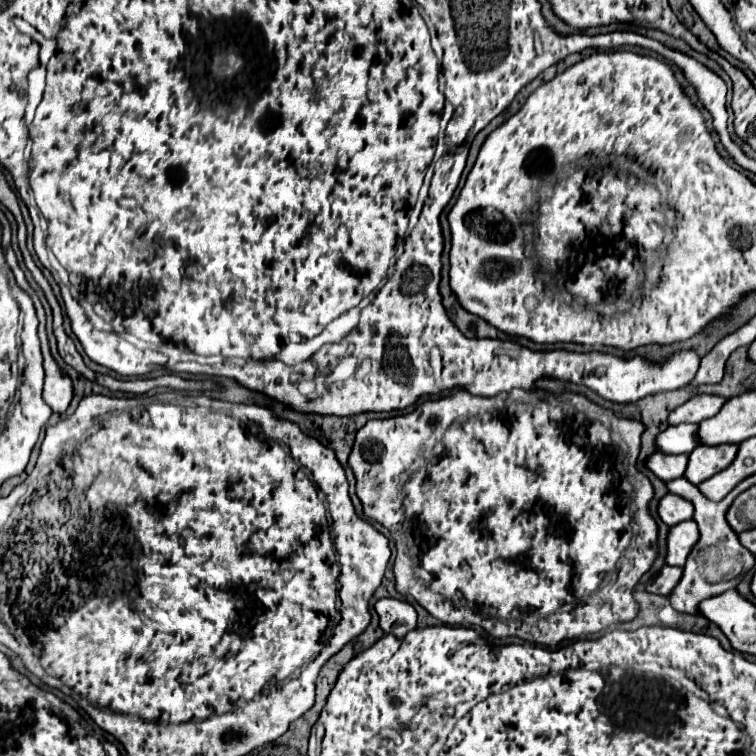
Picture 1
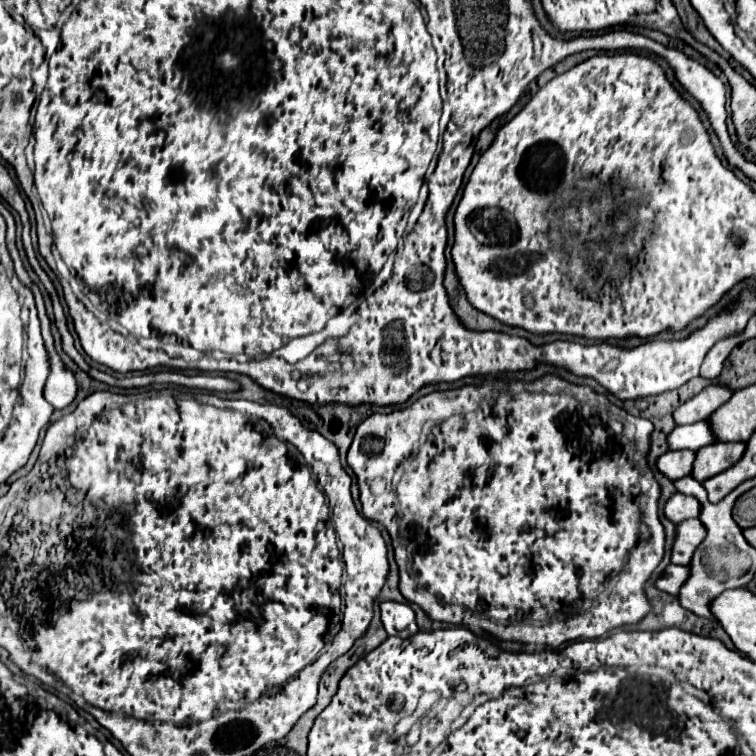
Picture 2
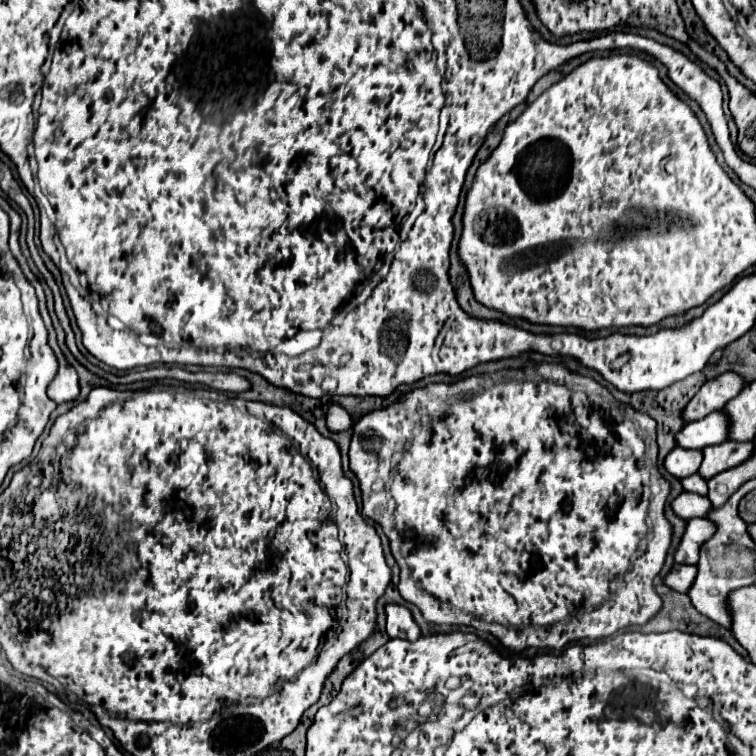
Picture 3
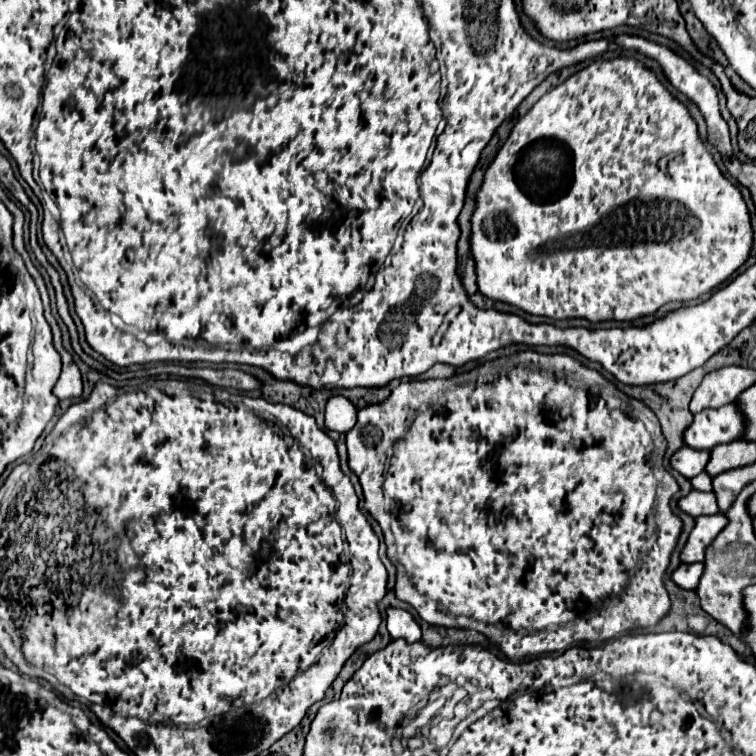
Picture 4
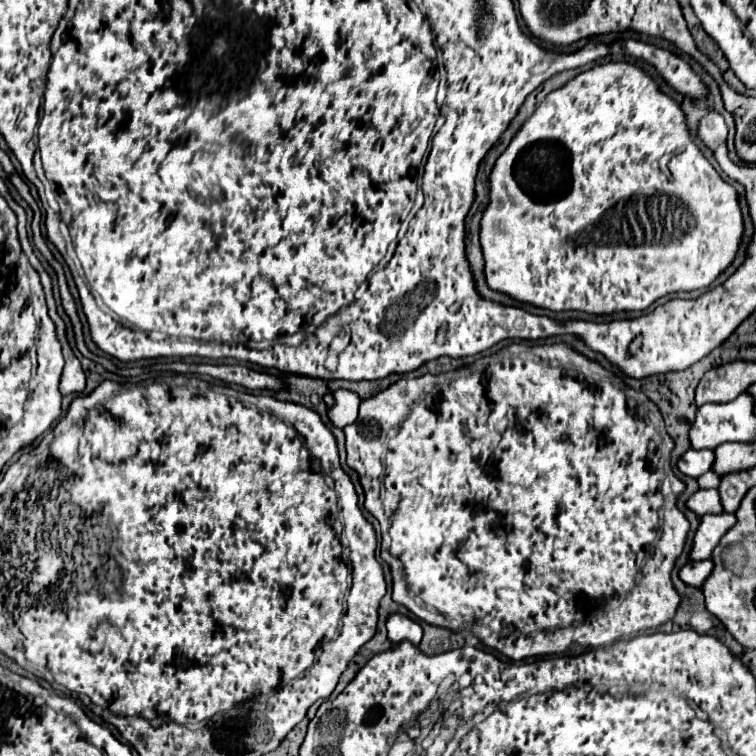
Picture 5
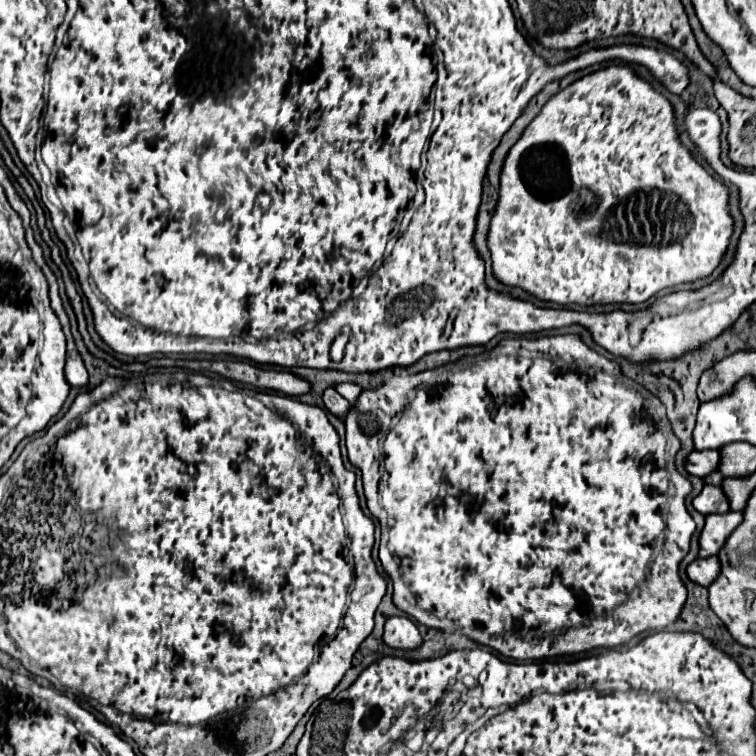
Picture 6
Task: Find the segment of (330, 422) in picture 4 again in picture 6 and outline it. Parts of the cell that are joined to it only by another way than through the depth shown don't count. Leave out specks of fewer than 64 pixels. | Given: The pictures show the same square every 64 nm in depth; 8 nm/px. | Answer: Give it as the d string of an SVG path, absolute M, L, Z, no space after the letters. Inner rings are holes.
M336 384L335 389L342 398L348 400L350 410L356 406L356 400L358 400L358 396L362 392L362 388L360 386L354 386L354 384Z

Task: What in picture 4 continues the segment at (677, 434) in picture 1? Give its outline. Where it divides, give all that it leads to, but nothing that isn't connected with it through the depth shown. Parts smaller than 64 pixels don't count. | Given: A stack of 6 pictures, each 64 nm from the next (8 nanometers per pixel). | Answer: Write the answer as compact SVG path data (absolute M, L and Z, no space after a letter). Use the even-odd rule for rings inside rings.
M736 404L724 408L704 410L694 415L692 424L684 432L684 444L696 450L711 450L718 444L740 440L744 432L744 416Z

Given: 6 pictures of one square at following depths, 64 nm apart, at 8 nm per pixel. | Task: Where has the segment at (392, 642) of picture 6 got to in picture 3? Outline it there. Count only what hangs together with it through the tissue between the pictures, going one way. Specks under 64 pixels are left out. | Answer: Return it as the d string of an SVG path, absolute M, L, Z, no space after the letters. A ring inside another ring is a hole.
M386 604L384 610L386 610L386 632L390 638L404 638L414 642L420 636L420 628L406 606Z

